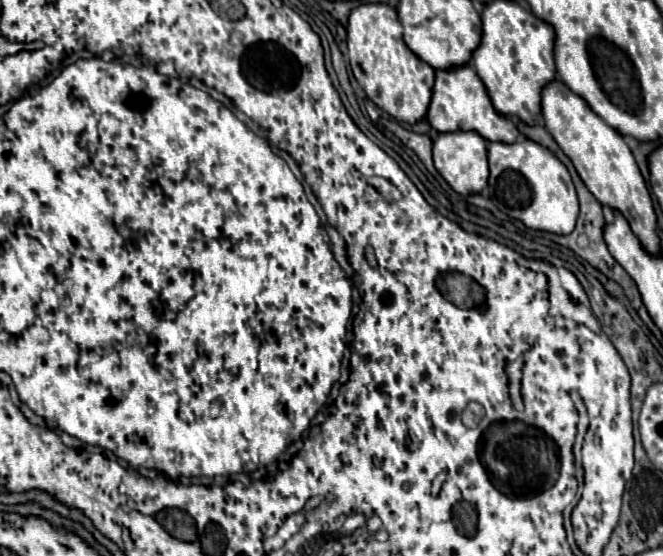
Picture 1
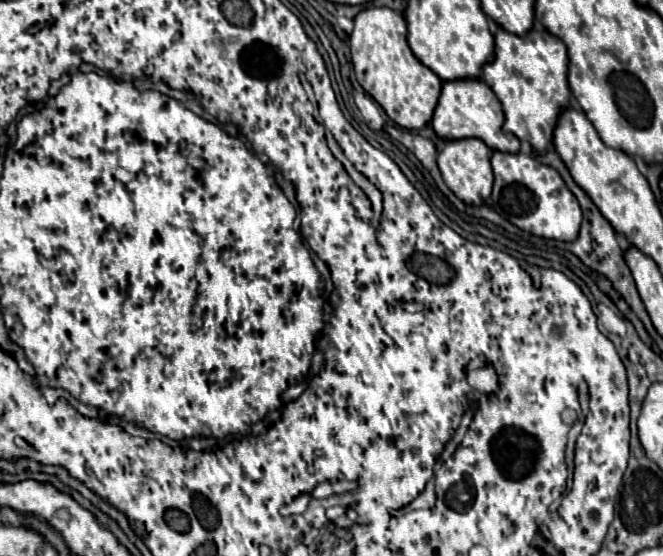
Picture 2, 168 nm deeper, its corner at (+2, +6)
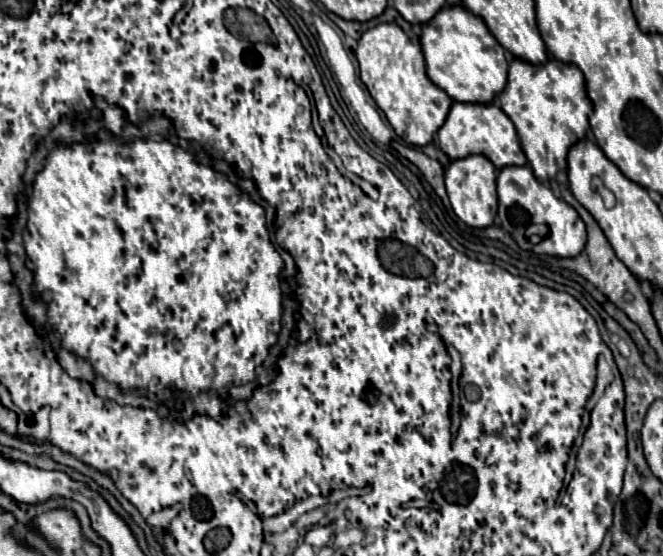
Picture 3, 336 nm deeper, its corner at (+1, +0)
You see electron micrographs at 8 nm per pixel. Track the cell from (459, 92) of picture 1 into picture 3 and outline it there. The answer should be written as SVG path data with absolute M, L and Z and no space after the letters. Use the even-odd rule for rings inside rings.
M455 101L451 105L451 111L443 127L437 131L437 139L439 139L439 147L449 159L461 159L471 153L479 153L479 155L485 155L497 169L503 169L509 165L527 165L525 153L521 151L511 119L495 103L459 103Z

